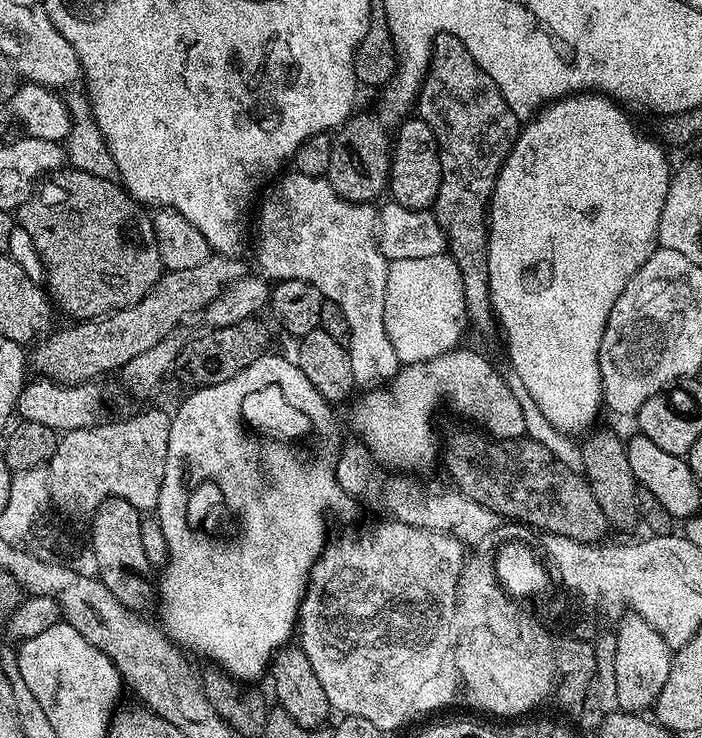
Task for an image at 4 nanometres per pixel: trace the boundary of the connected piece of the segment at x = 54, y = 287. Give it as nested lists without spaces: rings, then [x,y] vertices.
[[[65,166],[37,183],[32,196],[18,210],[18,224],[32,239],[48,271],[46,288],[55,307],[73,316],[71,319],[76,322],[103,318],[134,306],[134,302],[141,300],[165,271],[149,209],[125,192],[116,180],[94,178],[94,174]]]

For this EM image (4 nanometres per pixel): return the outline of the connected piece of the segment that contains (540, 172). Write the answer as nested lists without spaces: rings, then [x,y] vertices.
[[[585,92],[575,96],[564,96],[561,100],[553,100],[537,111],[535,117],[523,125],[516,145],[504,159],[504,165],[496,176],[496,185],[492,191],[488,209],[488,281],[490,282],[490,302],[496,313],[499,331],[504,331],[504,344],[508,347],[508,360],[511,371],[522,378],[522,386],[530,390],[530,398],[538,402],[538,410],[546,414],[550,426],[559,432],[584,434],[593,427],[596,415],[602,412],[604,391],[600,377],[600,347],[602,334],[608,321],[610,310],[614,310],[614,302],[626,290],[626,282],[634,278],[634,274],[658,247],[658,218],[662,218],[662,206],[666,206],[668,184],[672,180],[673,169],[668,168],[668,156],[664,153],[665,145],[659,139],[651,140],[636,129],[636,124],[624,112],[617,101],[599,92]]]

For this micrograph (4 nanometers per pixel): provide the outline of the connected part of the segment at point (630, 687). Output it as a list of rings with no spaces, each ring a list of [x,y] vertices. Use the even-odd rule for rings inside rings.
[[[629,611],[620,620],[620,629],[614,632],[614,678],[618,682],[618,698],[615,703],[621,712],[643,713],[655,705],[662,685],[670,678],[670,666],[674,655],[668,643],[638,613]]]

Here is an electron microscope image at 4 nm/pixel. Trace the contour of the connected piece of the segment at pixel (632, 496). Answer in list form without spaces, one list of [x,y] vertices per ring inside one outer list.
[[[592,430],[583,437],[584,445],[580,448],[580,464],[582,475],[587,480],[594,499],[608,519],[613,529],[621,528],[628,532],[640,524],[638,510],[638,485],[634,478],[634,470],[630,470],[628,445],[623,439],[619,440],[612,432],[596,432]]]

